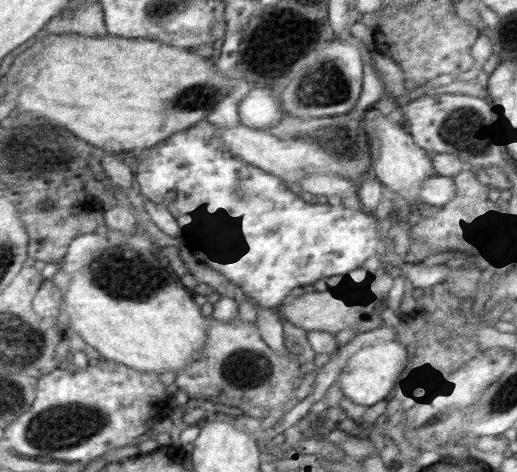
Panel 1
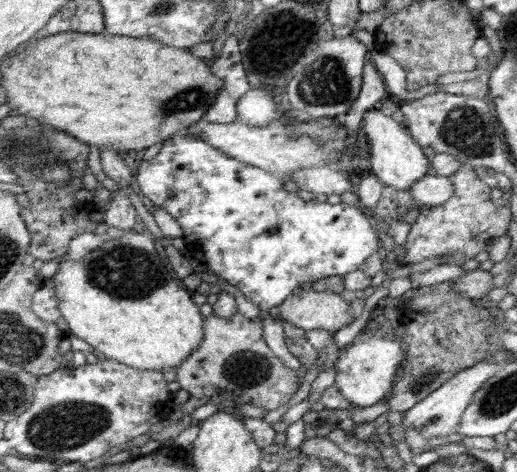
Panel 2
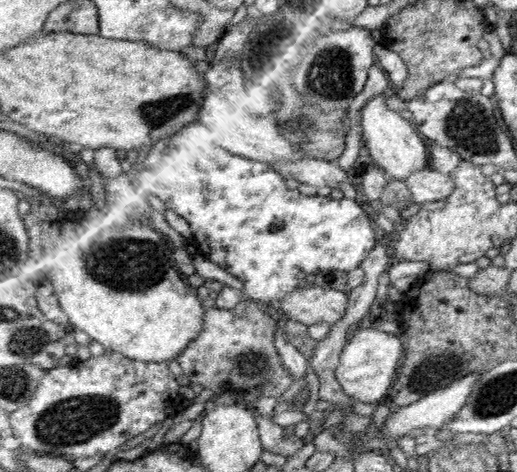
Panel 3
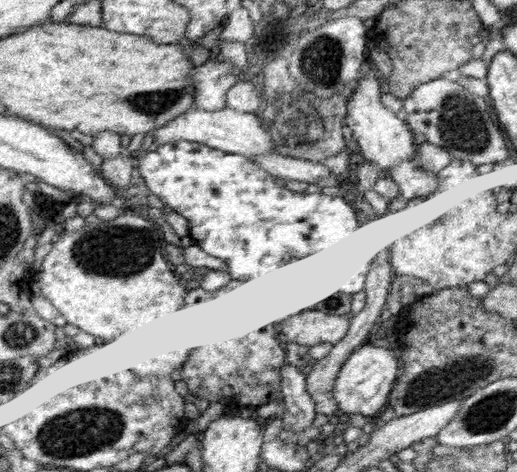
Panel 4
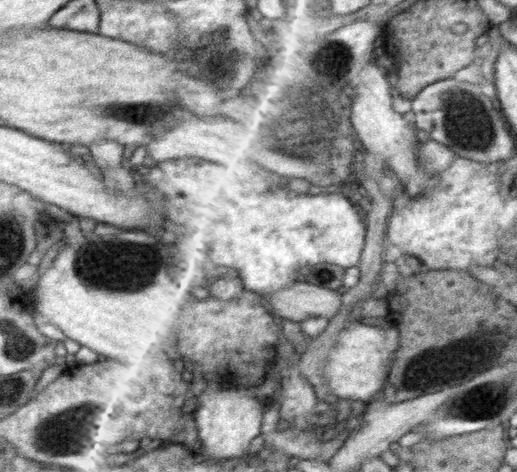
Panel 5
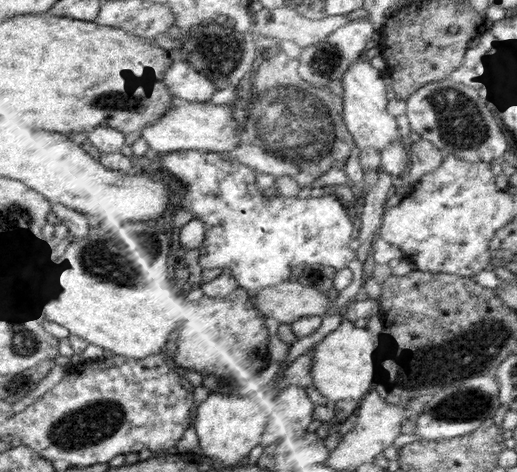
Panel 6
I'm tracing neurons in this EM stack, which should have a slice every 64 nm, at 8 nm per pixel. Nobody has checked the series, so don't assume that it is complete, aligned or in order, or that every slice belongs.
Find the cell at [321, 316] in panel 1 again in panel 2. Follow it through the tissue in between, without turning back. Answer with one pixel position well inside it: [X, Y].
[312, 310]

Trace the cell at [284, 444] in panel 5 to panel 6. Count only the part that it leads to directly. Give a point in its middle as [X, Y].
[310, 449]

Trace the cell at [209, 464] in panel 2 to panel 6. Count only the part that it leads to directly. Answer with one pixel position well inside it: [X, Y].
[229, 426]

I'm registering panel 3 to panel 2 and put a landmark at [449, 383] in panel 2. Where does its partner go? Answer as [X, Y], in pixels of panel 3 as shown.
[454, 379]

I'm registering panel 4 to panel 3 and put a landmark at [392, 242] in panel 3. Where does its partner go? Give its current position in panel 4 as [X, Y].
[394, 260]

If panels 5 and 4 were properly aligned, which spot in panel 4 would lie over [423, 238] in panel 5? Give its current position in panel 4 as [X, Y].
[426, 256]

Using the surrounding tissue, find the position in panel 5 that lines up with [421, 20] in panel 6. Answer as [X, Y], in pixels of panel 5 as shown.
[427, 18]

